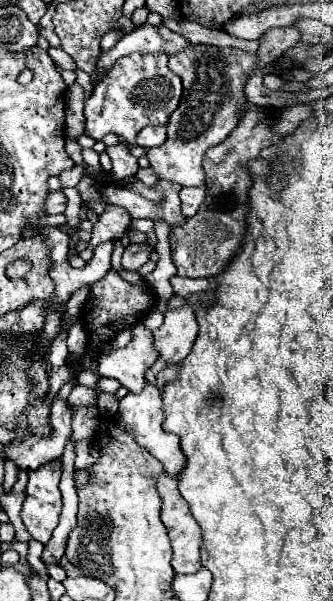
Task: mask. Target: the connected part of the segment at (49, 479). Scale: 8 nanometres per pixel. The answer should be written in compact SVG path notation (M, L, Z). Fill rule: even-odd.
M55 459L31 473L25 487L21 519L33 539L47 543L59 523L61 513L61 459Z

